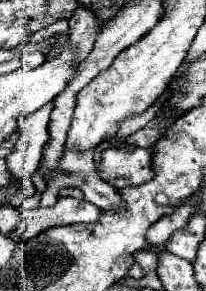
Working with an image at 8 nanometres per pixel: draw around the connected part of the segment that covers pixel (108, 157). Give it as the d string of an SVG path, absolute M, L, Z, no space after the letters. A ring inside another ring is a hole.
M105 149L99 161L99 177L121 189L125 185L143 185L153 179L149 149Z

